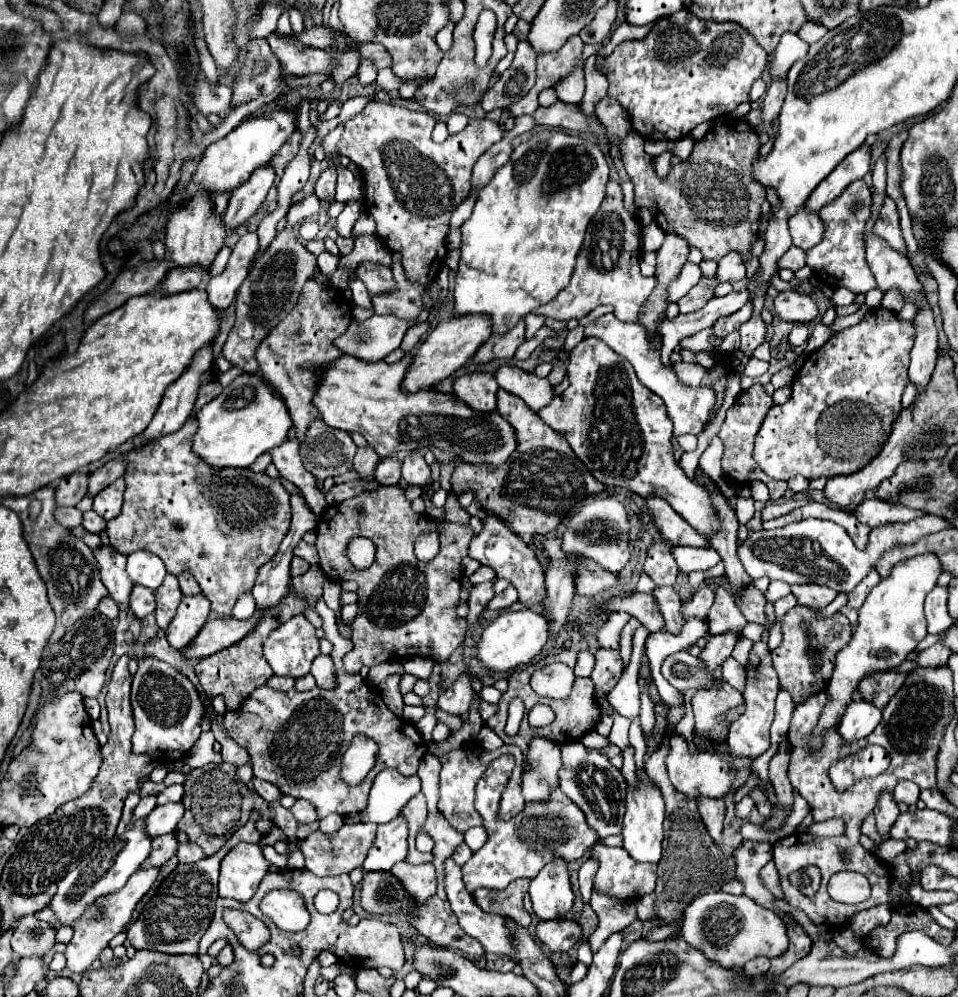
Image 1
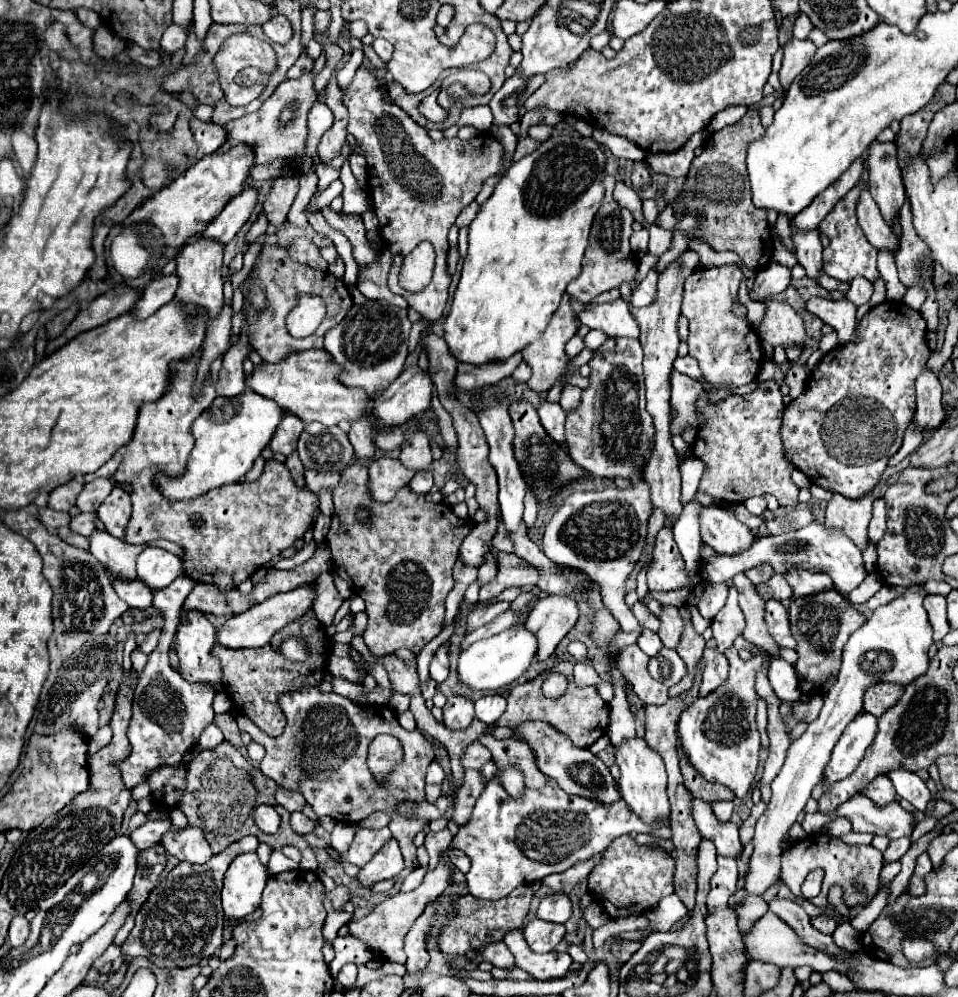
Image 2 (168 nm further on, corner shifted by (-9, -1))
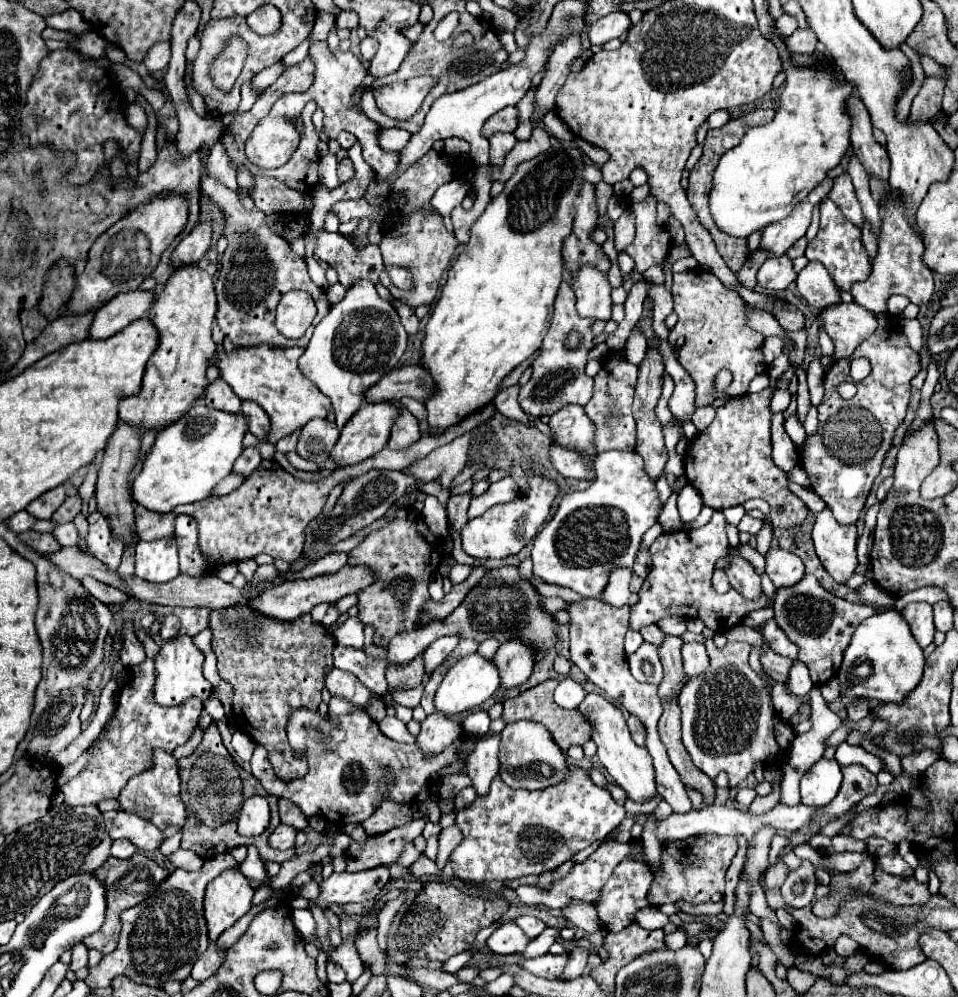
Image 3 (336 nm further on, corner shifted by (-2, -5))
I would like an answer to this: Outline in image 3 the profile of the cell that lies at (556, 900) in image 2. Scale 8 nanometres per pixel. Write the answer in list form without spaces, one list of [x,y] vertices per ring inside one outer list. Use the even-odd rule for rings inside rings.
[[[517,917],[515,923],[521,927],[521,931],[525,931],[525,935],[527,935],[529,939],[537,937],[537,935],[547,927],[547,925],[545,925],[541,919],[537,919],[537,917]]]

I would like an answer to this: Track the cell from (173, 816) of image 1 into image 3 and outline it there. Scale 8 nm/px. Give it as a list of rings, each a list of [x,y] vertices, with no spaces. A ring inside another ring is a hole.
[[[117,839],[117,841],[113,841],[113,845],[111,845],[111,849],[109,849],[109,853],[111,853],[113,857],[117,857],[117,859],[129,859],[135,851],[137,851],[137,847],[135,847],[133,843],[129,843],[127,839]]]

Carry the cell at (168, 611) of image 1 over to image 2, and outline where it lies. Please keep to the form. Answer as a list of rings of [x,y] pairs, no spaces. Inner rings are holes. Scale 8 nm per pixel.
[[[180,575],[178,579],[174,579],[170,587],[154,593],[154,607],[164,617],[164,629],[160,635],[160,643],[150,653],[148,663],[134,689],[134,711],[128,729],[132,753],[128,755],[128,759],[118,763],[118,767],[122,769],[122,779],[128,789],[132,789],[144,775],[162,765],[178,765],[184,753],[198,743],[202,731],[210,723],[214,723],[214,691],[200,683],[186,683],[186,679],[182,679],[182,675],[178,675],[178,671],[174,671],[168,661],[168,651],[182,617],[182,601],[186,601],[192,589],[194,581],[186,575]]]

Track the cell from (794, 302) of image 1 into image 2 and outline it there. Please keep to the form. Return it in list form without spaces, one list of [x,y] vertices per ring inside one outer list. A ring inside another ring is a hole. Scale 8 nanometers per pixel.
[[[810,297],[810,301],[804,303],[804,307],[820,317],[824,323],[832,325],[844,343],[854,341],[854,329],[856,329],[856,307],[842,299],[842,301],[830,301],[822,297]]]

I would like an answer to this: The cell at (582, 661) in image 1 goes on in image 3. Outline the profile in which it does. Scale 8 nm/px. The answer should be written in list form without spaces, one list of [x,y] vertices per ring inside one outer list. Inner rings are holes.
[[[567,677],[555,689],[555,703],[563,709],[575,709],[583,701],[585,695],[587,693],[583,691],[583,687]]]

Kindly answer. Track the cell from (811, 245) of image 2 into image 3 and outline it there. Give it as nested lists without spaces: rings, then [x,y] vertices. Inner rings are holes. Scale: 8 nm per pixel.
[[[815,261],[809,263],[799,273],[795,283],[797,283],[797,289],[799,289],[801,297],[819,311],[841,303],[839,289],[837,289],[835,281],[831,279],[829,271],[821,263],[815,263]]]

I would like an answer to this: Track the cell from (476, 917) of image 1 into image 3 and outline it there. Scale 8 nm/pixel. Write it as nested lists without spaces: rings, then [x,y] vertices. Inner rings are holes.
[[[565,951],[563,955],[547,953],[547,955],[537,957],[537,959],[521,961],[521,967],[525,967],[529,973],[543,977],[543,979],[557,979],[557,977],[561,977],[561,973],[565,969],[567,959],[569,959],[569,951]]]

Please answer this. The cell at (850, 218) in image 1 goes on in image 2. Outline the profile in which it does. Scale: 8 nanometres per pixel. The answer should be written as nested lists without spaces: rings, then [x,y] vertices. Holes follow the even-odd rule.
[[[858,183],[854,189],[850,189],[838,203],[836,207],[824,217],[820,223],[820,233],[824,233],[830,239],[830,245],[824,249],[824,271],[838,279],[850,283],[854,277],[866,277],[868,281],[876,281],[880,277],[880,271],[876,267],[876,257],[878,251],[868,243],[862,227],[858,227],[858,217],[856,217],[856,205],[858,205],[858,195],[866,191],[866,183]]]

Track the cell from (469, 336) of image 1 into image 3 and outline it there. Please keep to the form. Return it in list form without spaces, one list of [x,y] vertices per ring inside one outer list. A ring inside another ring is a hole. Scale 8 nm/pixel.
[[[367,403],[367,405],[363,405],[351,417],[351,423],[347,423],[347,427],[341,429],[341,437],[331,451],[331,459],[335,461],[335,465],[337,467],[355,465],[355,463],[361,463],[361,461],[369,459],[377,451],[381,451],[387,445],[389,431],[391,431],[395,415],[397,415],[397,409],[391,403]]]

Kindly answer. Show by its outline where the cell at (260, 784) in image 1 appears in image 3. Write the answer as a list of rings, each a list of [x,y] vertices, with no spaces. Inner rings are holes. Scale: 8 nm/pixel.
[[[279,799],[279,817],[281,817],[281,823],[287,823],[295,829],[305,829],[307,827],[307,817],[289,799]]]

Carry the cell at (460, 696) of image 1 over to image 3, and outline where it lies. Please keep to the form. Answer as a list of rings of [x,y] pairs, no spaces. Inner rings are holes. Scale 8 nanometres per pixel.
[[[429,715],[421,723],[421,731],[417,735],[417,745],[423,751],[423,755],[431,757],[443,751],[447,745],[451,745],[461,735],[461,725],[453,719],[447,719],[443,715]]]

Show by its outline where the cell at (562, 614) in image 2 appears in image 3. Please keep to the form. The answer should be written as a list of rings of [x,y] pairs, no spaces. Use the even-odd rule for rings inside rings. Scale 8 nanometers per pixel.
[[[519,639],[505,641],[495,651],[493,659],[495,659],[495,667],[499,667],[501,689],[515,689],[523,685],[529,679],[531,669],[535,665],[535,655]]]

